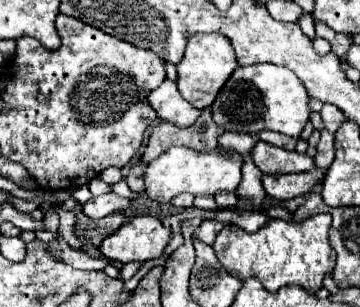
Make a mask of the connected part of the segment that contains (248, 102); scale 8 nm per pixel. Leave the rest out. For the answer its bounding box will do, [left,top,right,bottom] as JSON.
[209,64,309,138]

